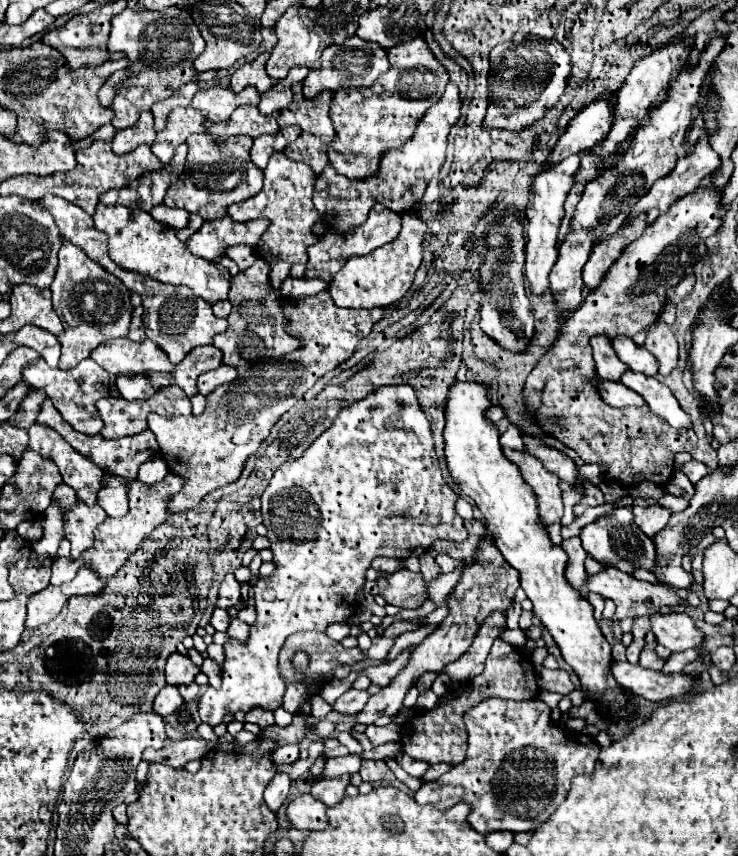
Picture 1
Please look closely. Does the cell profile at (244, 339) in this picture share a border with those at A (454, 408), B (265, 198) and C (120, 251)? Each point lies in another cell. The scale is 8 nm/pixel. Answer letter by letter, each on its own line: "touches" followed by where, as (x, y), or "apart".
A: apart
B: touches (265, 261)
C: touches (229, 287)

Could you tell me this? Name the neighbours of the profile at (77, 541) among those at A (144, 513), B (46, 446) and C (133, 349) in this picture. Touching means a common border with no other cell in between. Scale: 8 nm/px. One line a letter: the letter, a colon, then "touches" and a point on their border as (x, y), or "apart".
A: touches (93, 541)
B: touches (75, 496)
C: apart

